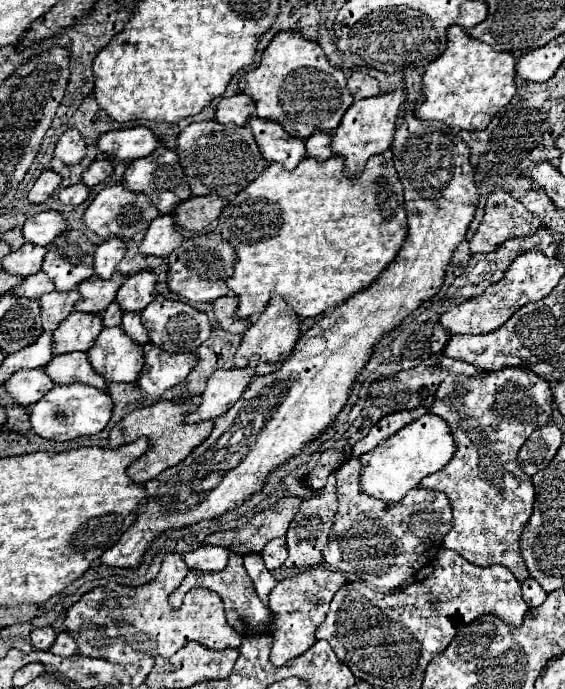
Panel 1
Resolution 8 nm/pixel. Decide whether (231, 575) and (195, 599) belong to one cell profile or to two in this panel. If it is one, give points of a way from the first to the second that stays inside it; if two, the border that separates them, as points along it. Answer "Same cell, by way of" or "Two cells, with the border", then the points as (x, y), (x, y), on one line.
Two cells, with the border (178, 608), (183, 604), (185, 595), (194, 588), (205, 588), (214, 591), (221, 597), (223, 605)

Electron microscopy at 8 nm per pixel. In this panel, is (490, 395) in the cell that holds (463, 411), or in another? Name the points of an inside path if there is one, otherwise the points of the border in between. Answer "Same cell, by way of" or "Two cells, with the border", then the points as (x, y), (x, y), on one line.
Same cell, by way of (479, 411)

